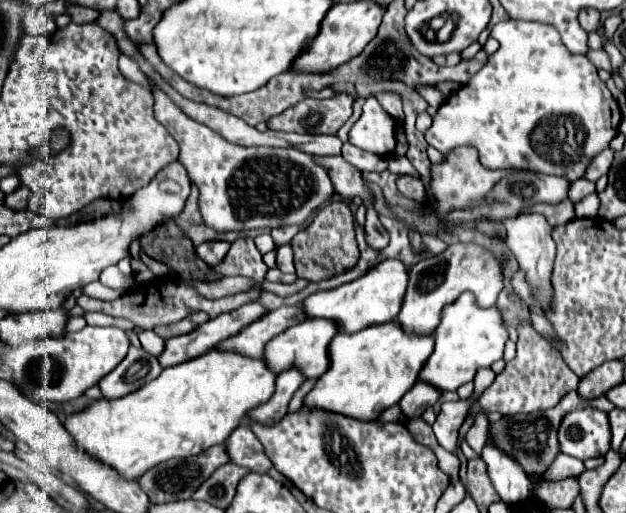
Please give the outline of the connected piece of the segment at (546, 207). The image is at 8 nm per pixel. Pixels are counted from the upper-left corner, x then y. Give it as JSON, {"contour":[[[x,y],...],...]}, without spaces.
{"contour":[[[564,200],[560,204],[536,204],[532,208],[525,208],[521,214],[528,212],[538,212],[545,216],[550,226],[553,228],[562,224],[566,224],[575,218],[574,205],[570,200]]]}

